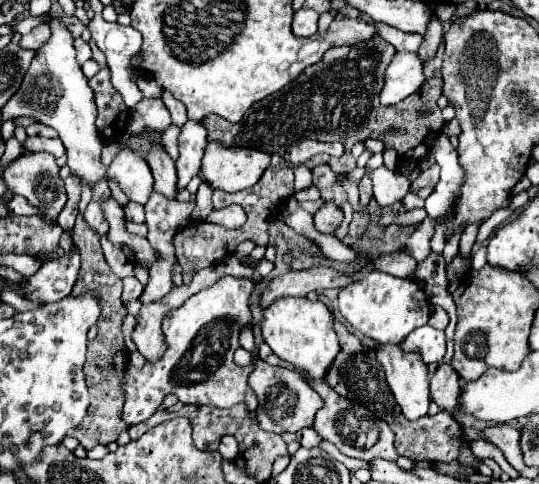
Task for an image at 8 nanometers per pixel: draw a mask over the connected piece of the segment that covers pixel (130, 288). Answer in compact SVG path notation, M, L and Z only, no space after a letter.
M127 277L127 279L123 279L123 297L121 297L121 301L123 301L123 303L137 301L137 299L141 297L143 289L145 289L145 287L143 287L135 277Z

